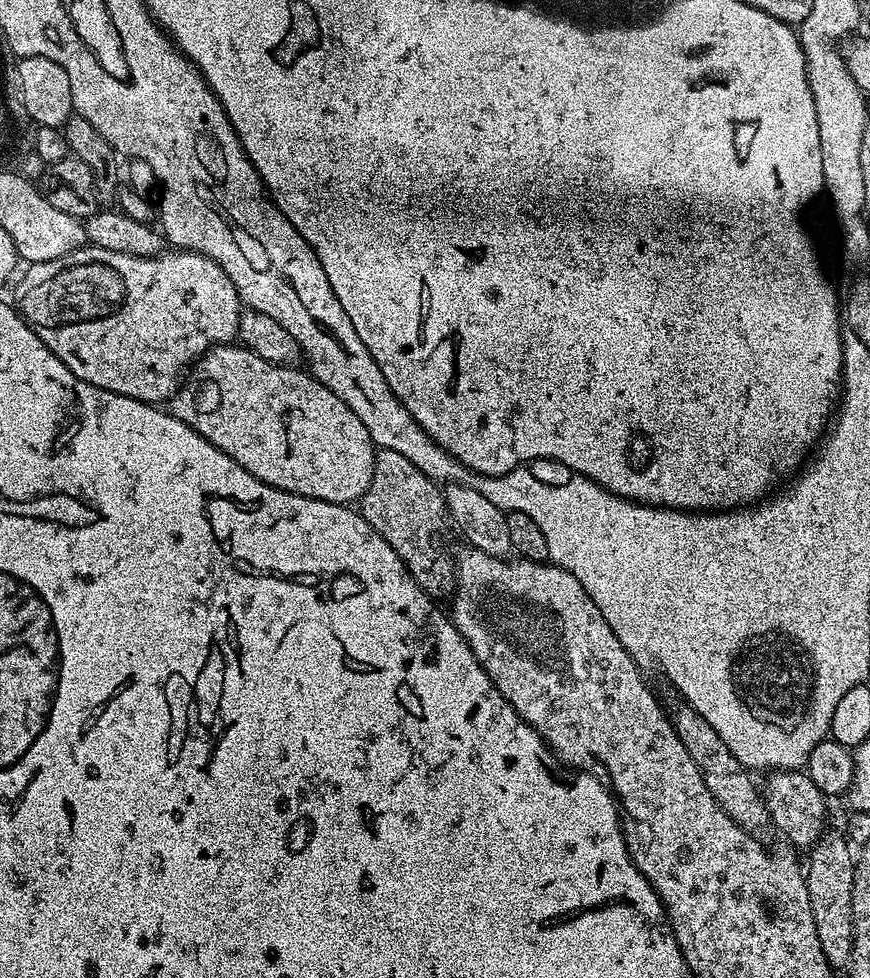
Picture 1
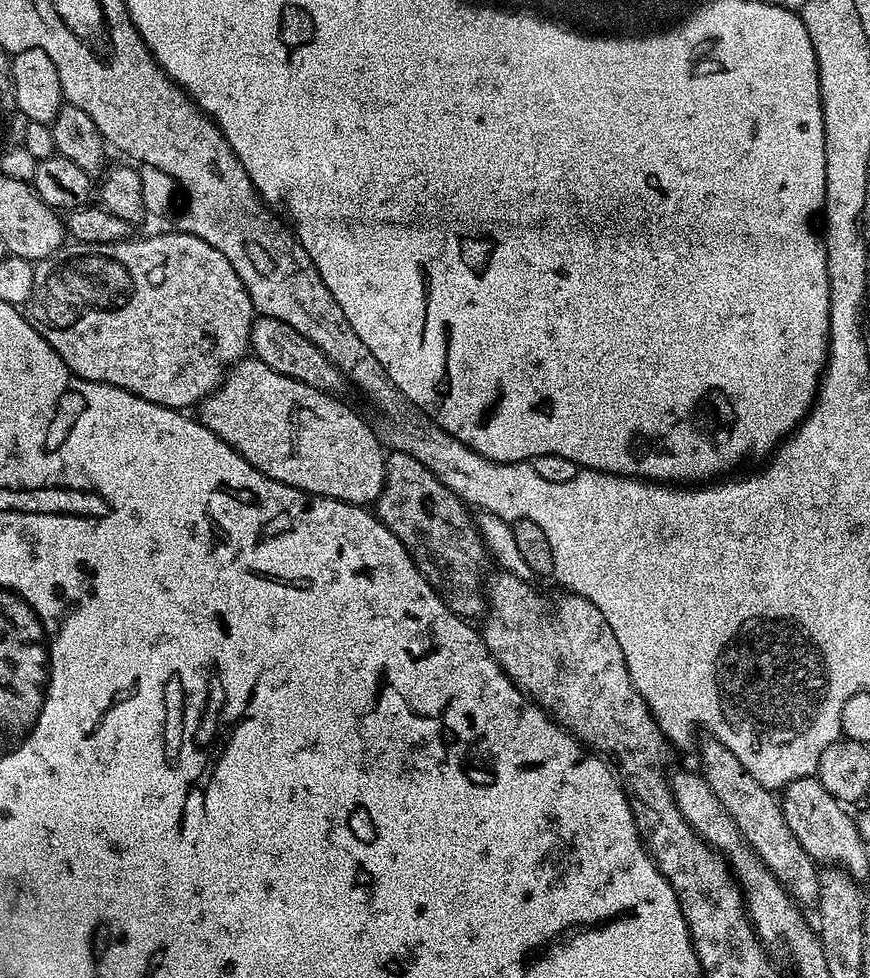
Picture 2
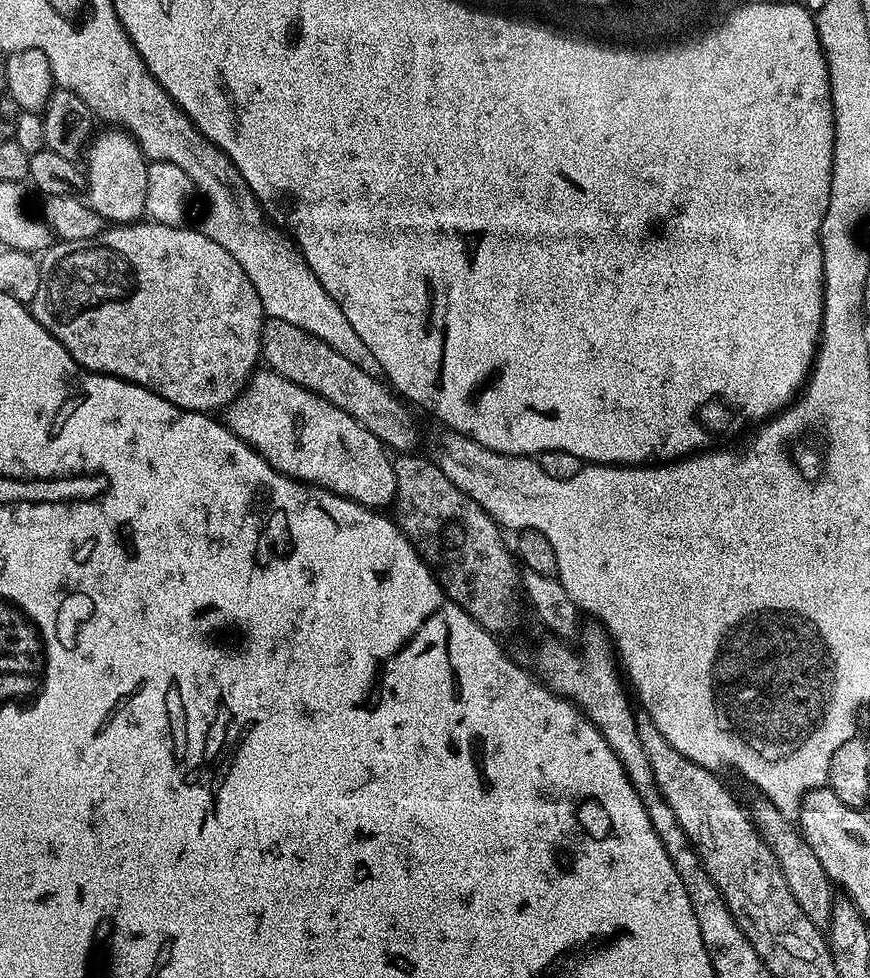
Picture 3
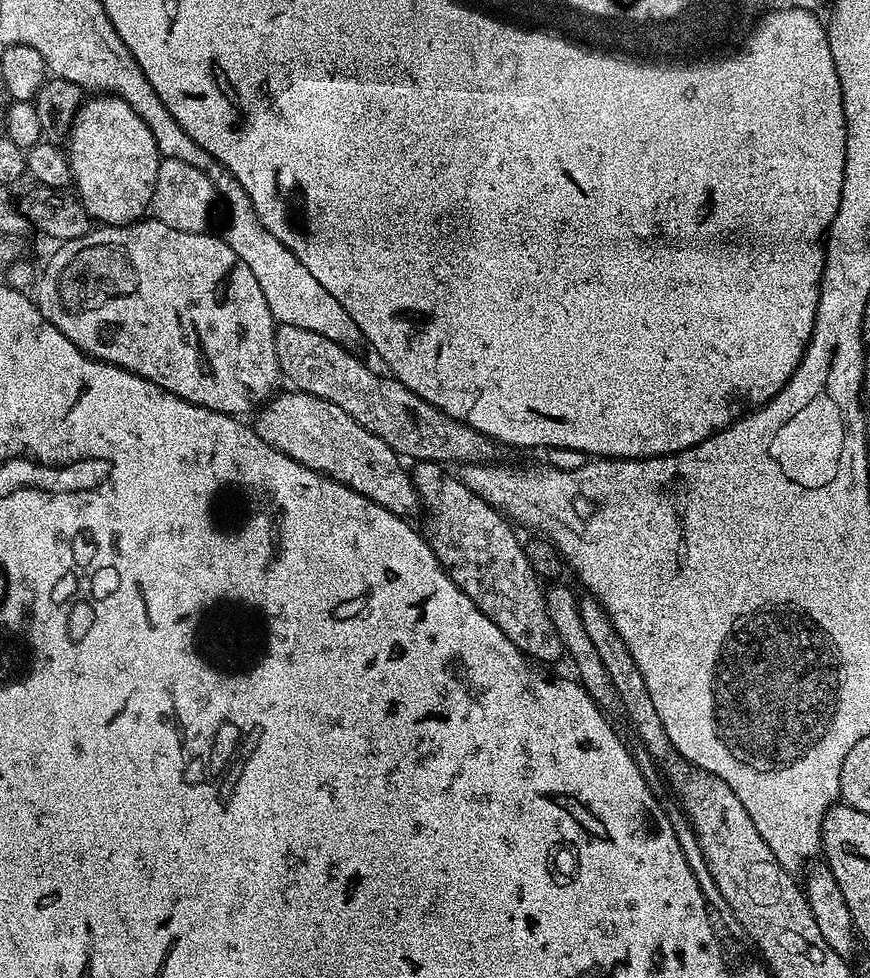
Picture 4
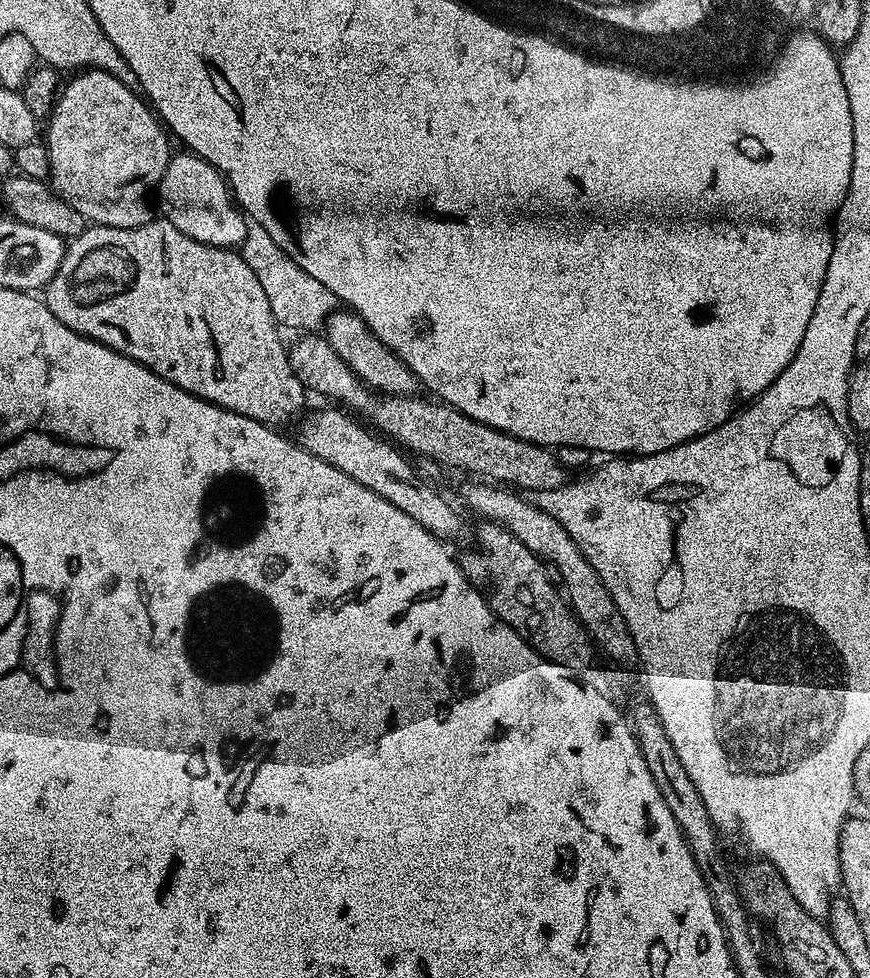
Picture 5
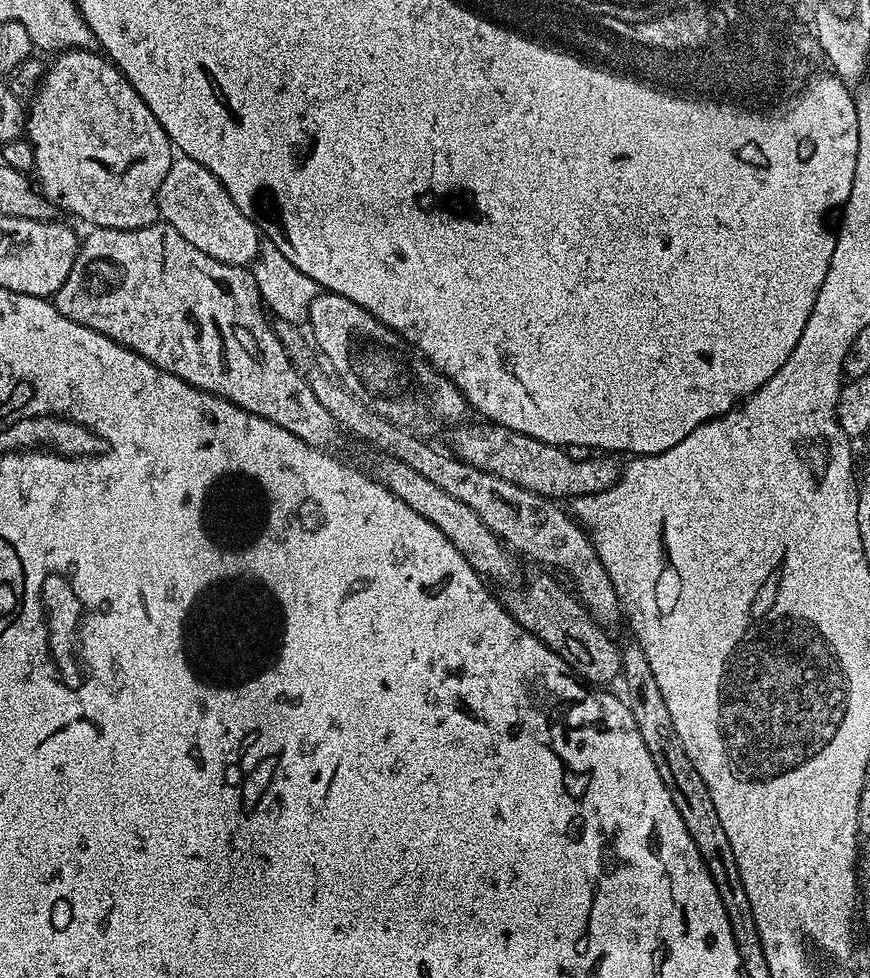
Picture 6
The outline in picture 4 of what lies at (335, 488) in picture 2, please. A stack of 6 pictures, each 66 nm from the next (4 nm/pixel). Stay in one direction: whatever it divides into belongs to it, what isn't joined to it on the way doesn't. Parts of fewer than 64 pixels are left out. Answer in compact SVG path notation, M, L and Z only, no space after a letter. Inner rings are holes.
M297 390L289 391L284 393L281 391L279 394L273 395L255 413L257 416L256 420L254 419L254 427L263 440L270 442L270 446L274 446L282 454L294 458L294 462L344 484L350 490L370 498L370 502L382 506L394 514L412 518L416 511L418 513L421 511L420 495L416 493L416 487L412 485L409 469L400 465L402 463L401 457L396 454L394 449L381 438L360 426L350 414L346 414L344 409L334 405L333 402L324 401L309 393Z

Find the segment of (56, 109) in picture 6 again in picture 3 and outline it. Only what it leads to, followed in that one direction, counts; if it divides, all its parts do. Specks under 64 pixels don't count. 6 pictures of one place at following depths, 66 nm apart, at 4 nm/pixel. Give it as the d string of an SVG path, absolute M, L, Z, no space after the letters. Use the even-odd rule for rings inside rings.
M108 126L105 129L105 132L95 133L94 144L97 144L97 148L93 147L86 156L86 200L104 221L116 226L131 224L145 215L150 161L128 131L119 126Z

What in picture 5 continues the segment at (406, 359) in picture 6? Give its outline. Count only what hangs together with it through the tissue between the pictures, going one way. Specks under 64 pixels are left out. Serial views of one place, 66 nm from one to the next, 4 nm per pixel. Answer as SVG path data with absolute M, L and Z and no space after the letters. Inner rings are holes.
M351 310L333 312L326 321L326 339L343 362L346 362L350 370L368 388L388 396L411 396L417 391L418 381L413 372L372 333L366 321L355 312Z

